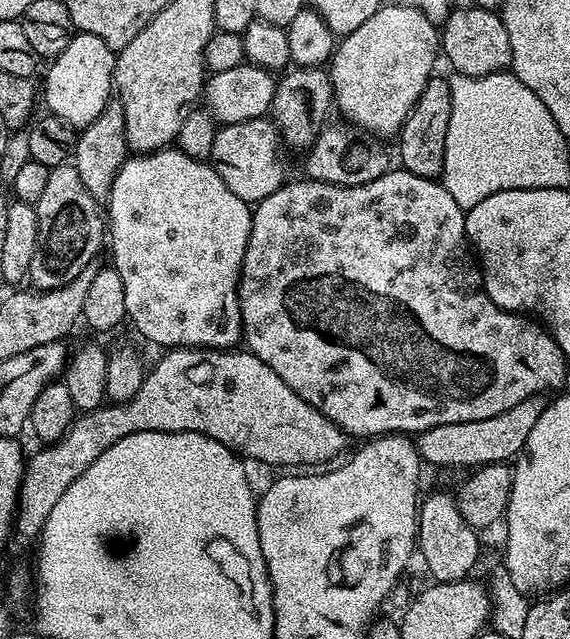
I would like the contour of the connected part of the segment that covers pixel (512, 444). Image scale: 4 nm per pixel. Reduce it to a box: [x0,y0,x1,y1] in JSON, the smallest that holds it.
[418,393,548,469]

